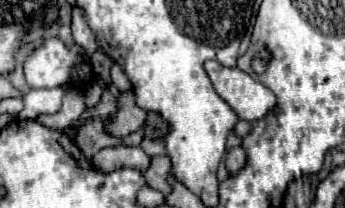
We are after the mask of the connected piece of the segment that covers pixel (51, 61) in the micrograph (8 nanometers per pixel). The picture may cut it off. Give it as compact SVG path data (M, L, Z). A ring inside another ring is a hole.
M59 37L47 39L41 47L37 47L25 61L25 77L27 85L33 89L41 87L71 87L73 69L87 59L85 51L77 45L67 49Z

